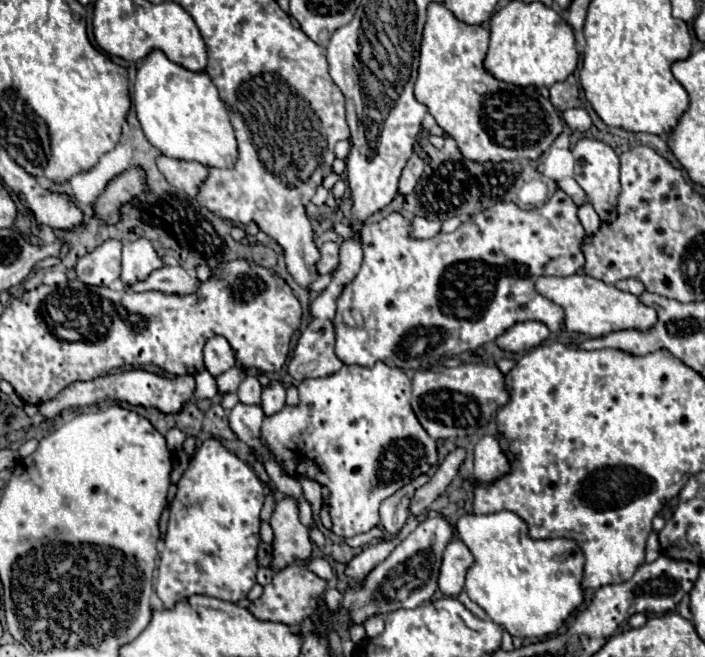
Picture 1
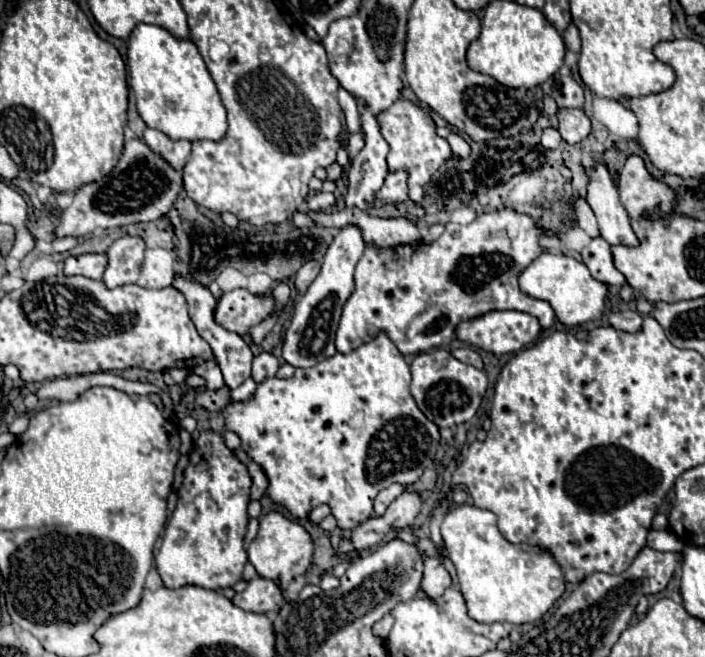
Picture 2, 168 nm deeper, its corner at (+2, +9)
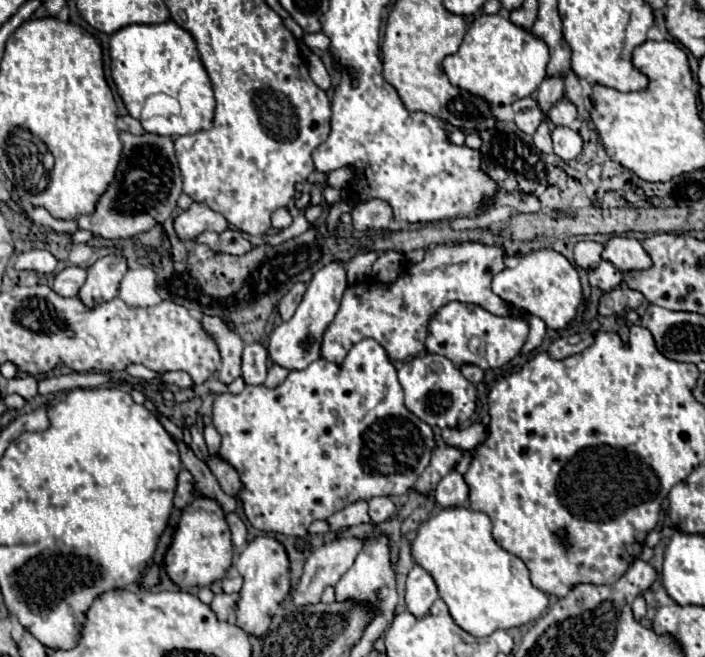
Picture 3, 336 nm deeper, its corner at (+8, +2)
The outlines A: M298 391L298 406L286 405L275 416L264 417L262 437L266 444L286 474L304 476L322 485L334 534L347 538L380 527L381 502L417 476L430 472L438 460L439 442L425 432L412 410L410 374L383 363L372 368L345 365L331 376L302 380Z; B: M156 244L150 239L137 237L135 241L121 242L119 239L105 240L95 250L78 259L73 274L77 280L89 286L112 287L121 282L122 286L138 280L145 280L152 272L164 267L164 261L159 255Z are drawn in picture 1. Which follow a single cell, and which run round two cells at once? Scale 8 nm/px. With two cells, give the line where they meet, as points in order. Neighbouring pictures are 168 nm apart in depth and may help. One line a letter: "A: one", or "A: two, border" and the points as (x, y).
A: one
B: two, border (123, 243), (120, 257), (120, 281)

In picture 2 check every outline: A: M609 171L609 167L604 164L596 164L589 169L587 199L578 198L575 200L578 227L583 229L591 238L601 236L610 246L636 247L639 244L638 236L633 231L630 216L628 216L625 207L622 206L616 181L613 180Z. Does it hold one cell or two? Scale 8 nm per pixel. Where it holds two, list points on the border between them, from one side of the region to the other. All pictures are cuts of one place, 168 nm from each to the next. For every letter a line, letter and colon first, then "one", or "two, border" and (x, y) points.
A: two, border (586, 199), (597, 222), (599, 235)

